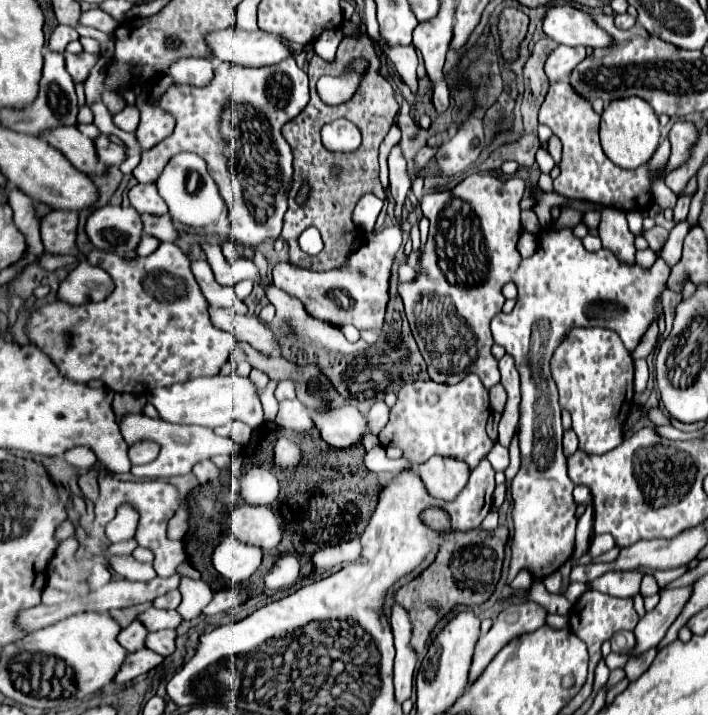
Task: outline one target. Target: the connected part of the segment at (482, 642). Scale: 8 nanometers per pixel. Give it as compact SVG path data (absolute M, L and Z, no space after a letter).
M532 601L508 605L494 621L492 629L478 639L474 661L470 667L470 681L484 671L484 667L494 659L494 655L516 635L534 631L546 623L548 611Z

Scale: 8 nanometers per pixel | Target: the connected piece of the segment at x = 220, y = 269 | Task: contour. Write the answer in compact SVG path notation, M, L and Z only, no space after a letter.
M200 243L202 253L206 253L208 265L214 271L214 277L218 283L222 285L236 285L242 279L250 279L250 281L258 281L258 271L250 261L234 261L228 263L220 251L218 245L210 245L210 243Z

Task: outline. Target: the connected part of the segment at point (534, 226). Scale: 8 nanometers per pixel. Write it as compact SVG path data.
M522 210L521 211L521 224L526 231L530 233L536 233L540 229L540 223L536 214L532 210Z

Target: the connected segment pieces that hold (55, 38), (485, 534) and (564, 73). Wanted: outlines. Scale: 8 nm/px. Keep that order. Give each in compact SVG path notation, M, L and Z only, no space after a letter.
M58 25L58 27L52 31L50 39L48 39L48 49L54 49L54 51L64 53L66 45L68 45L70 41L74 41L74 39L78 39L78 33L76 33L74 27L70 27L70 25Z
M428 507L420 515L422 523L430 529L438 531L442 535L440 551L416 579L412 587L400 587L394 593L394 601L402 605L408 611L410 623L412 623L412 639L410 645L416 651L418 659L422 659L424 649L428 647L430 633L434 625L454 607L454 605L480 605L484 603L492 593L502 573L502 561L504 561L504 545L508 541L508 529L498 527L494 531L484 529L472 529L472 531L452 531L450 529L450 517L440 507Z
M560 45L552 51L552 55L546 61L546 75L550 81L556 79L566 79L572 69L586 57L586 49L584 47L566 47Z

